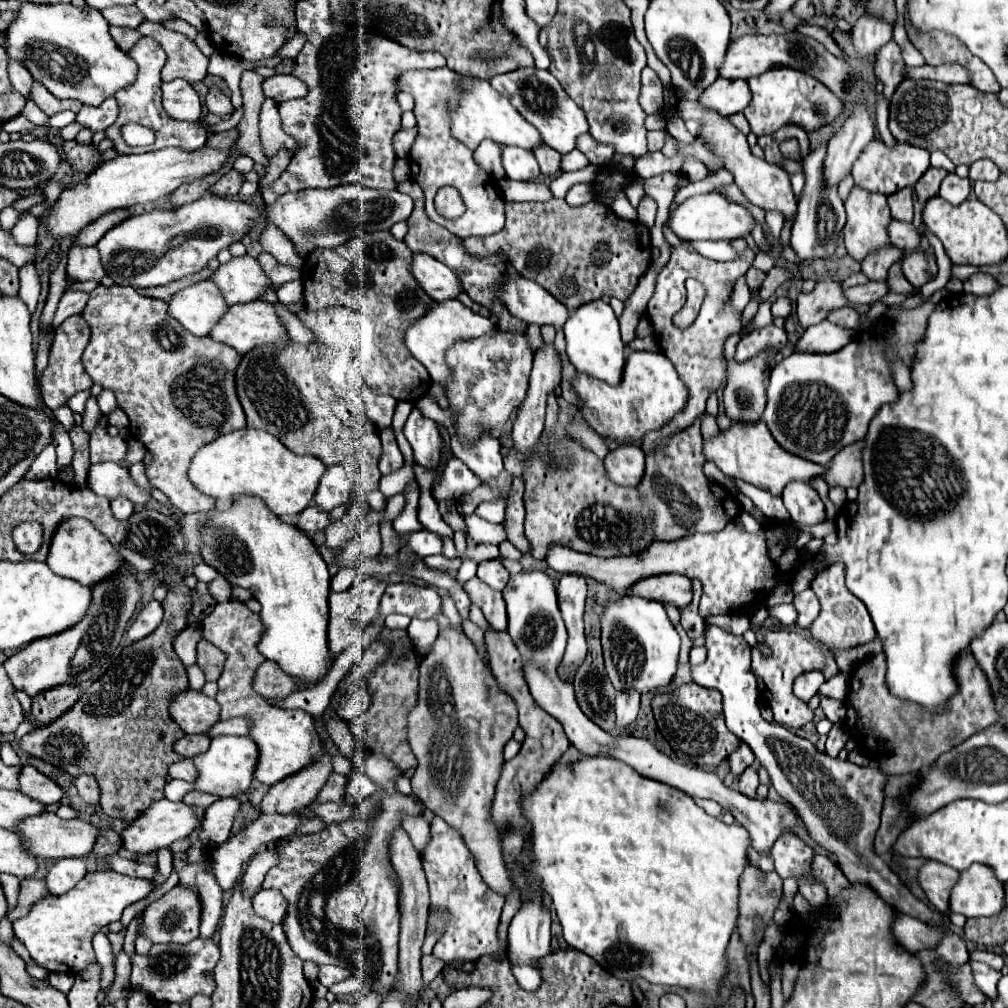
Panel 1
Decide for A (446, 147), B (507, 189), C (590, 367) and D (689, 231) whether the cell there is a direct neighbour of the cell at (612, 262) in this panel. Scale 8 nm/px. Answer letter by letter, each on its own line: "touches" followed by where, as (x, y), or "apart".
A: touches (493, 233)
B: touches (529, 201)
C: touches (585, 303)
D: apart

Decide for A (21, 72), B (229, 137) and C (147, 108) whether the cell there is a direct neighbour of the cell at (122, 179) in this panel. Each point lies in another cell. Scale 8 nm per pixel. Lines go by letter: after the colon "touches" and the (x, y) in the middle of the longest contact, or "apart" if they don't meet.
A: apart
B: touches (216, 149)
C: touches (162, 148)

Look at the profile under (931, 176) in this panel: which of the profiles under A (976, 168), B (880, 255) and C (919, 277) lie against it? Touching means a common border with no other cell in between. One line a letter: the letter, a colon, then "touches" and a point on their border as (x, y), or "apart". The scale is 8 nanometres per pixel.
A: apart
B: apart
C: apart

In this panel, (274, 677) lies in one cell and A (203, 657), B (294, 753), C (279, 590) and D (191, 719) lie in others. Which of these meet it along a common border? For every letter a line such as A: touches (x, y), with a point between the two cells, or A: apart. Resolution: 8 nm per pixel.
A: apart
B: touches (255, 689)
C: touches (283, 670)
D: apart

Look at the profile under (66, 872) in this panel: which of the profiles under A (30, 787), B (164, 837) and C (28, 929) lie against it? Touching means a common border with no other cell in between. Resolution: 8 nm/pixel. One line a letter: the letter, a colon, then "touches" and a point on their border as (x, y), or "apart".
A: apart
B: apart
C: touches (69, 889)

